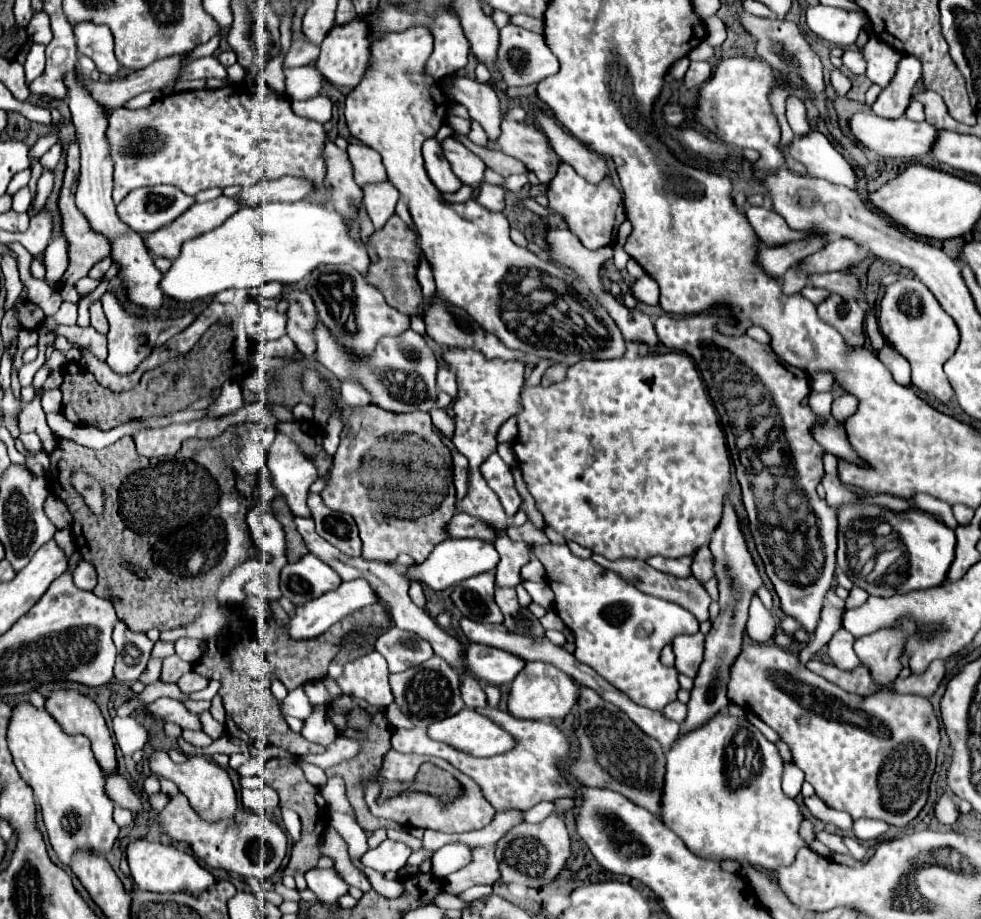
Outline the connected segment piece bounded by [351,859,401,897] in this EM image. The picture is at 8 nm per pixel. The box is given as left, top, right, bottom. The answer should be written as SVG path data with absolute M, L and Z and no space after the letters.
M351 859L351 863L353 863L355 867L359 867L359 869L369 877L371 887L373 887L379 895L383 895L383 897L397 897L397 895L401 895L401 885L399 885L397 881L387 881L381 873L375 873L375 869L363 867L363 863L357 861L357 859Z

